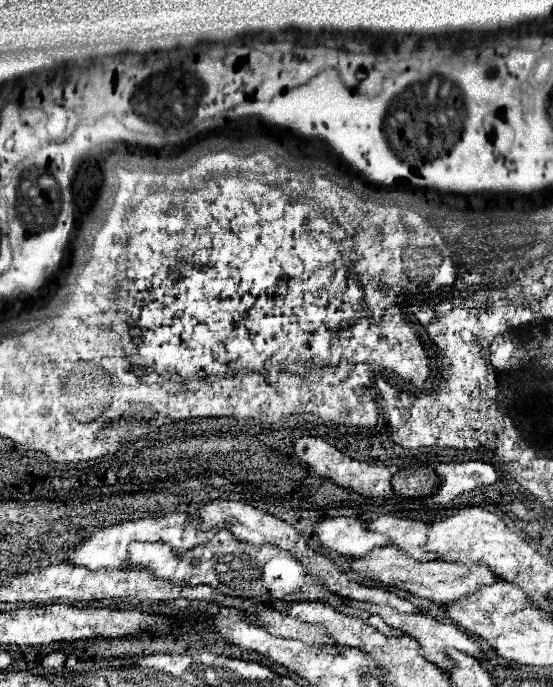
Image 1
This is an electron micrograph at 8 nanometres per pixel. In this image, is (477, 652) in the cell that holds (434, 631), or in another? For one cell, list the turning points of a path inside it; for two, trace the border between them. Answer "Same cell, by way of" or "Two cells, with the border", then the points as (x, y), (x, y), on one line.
Same cell, by way of (455, 637)

